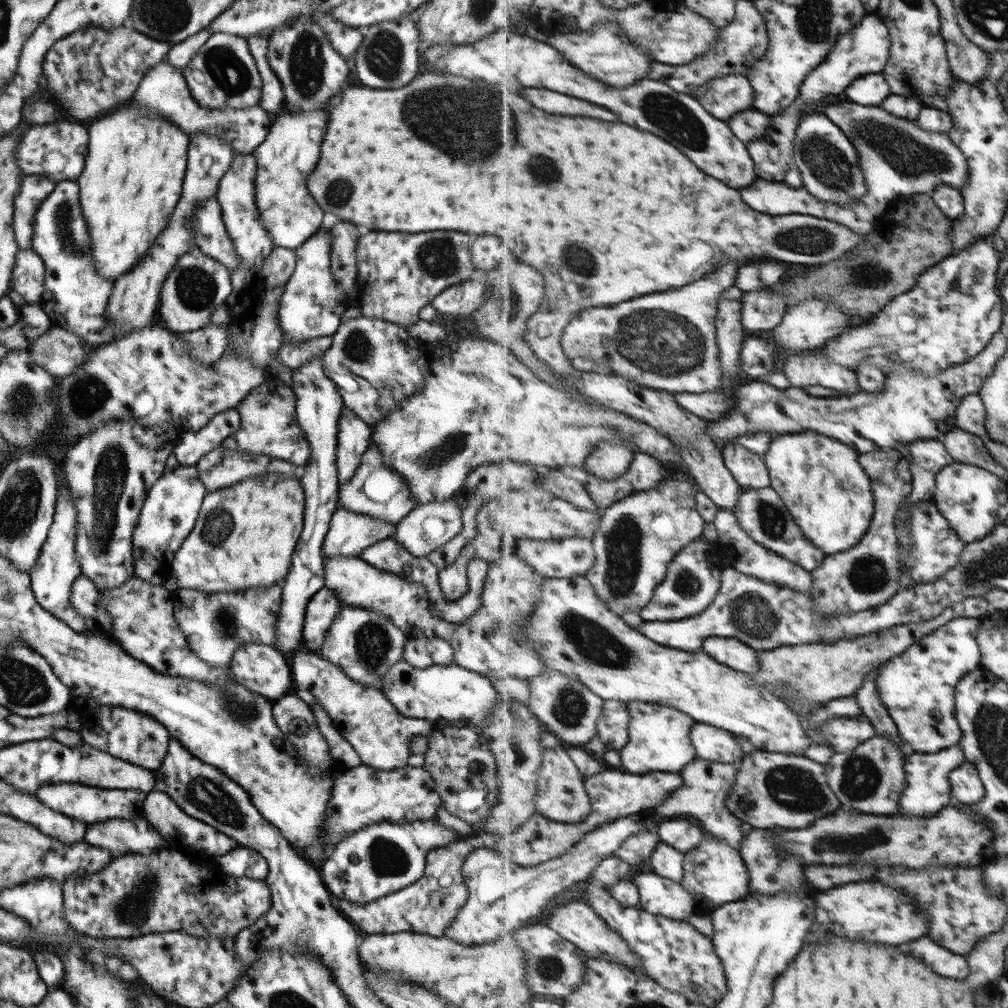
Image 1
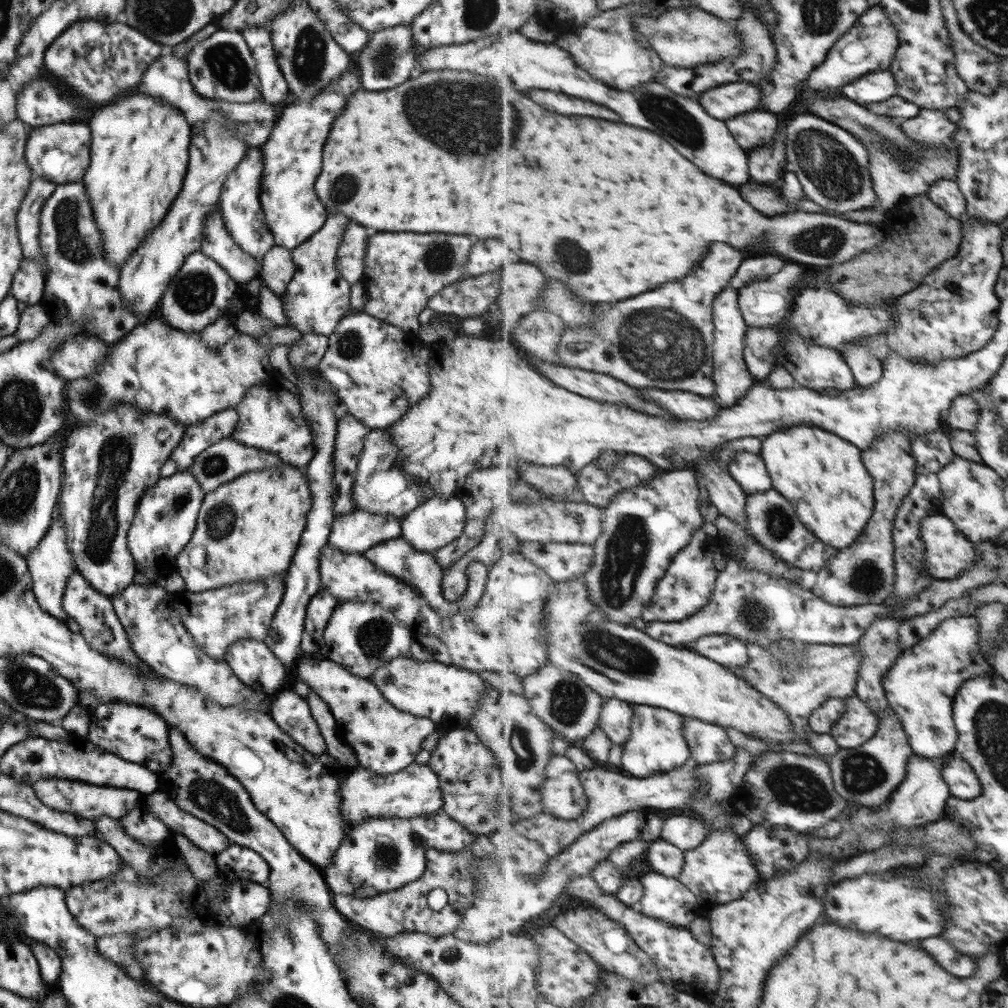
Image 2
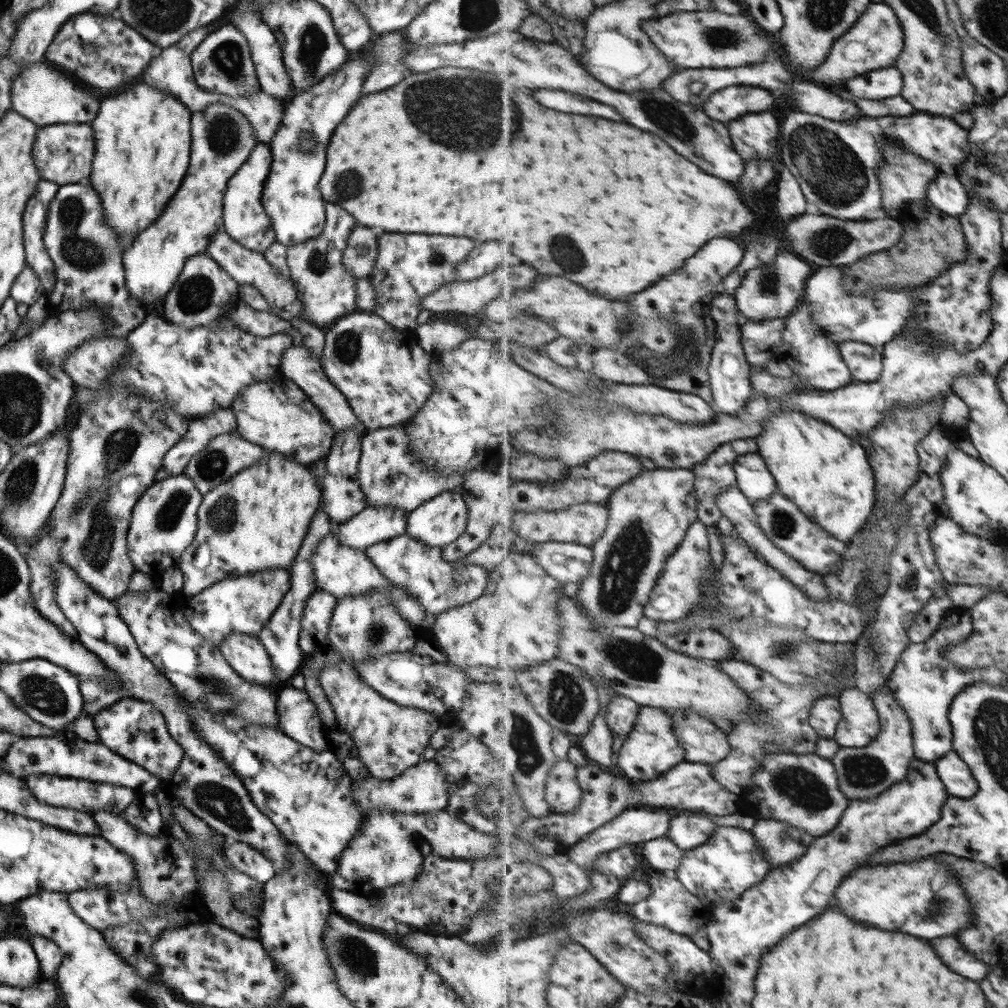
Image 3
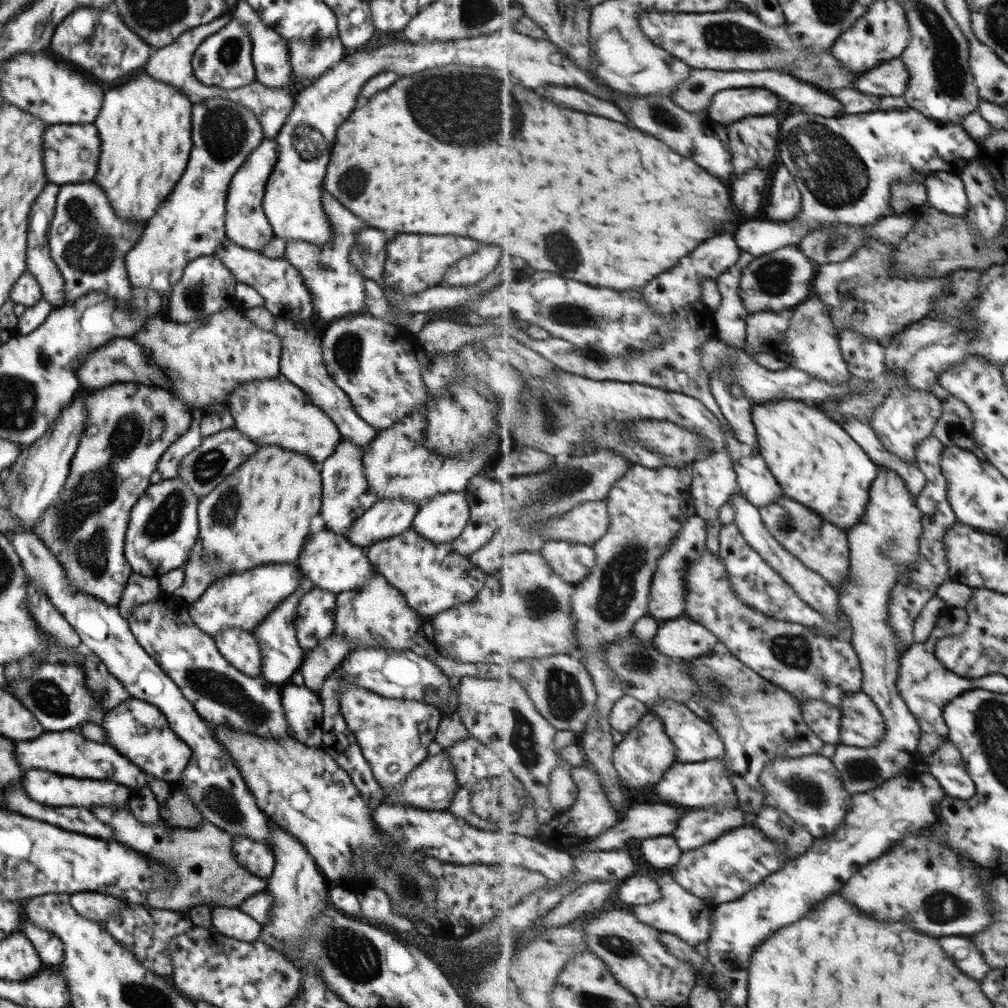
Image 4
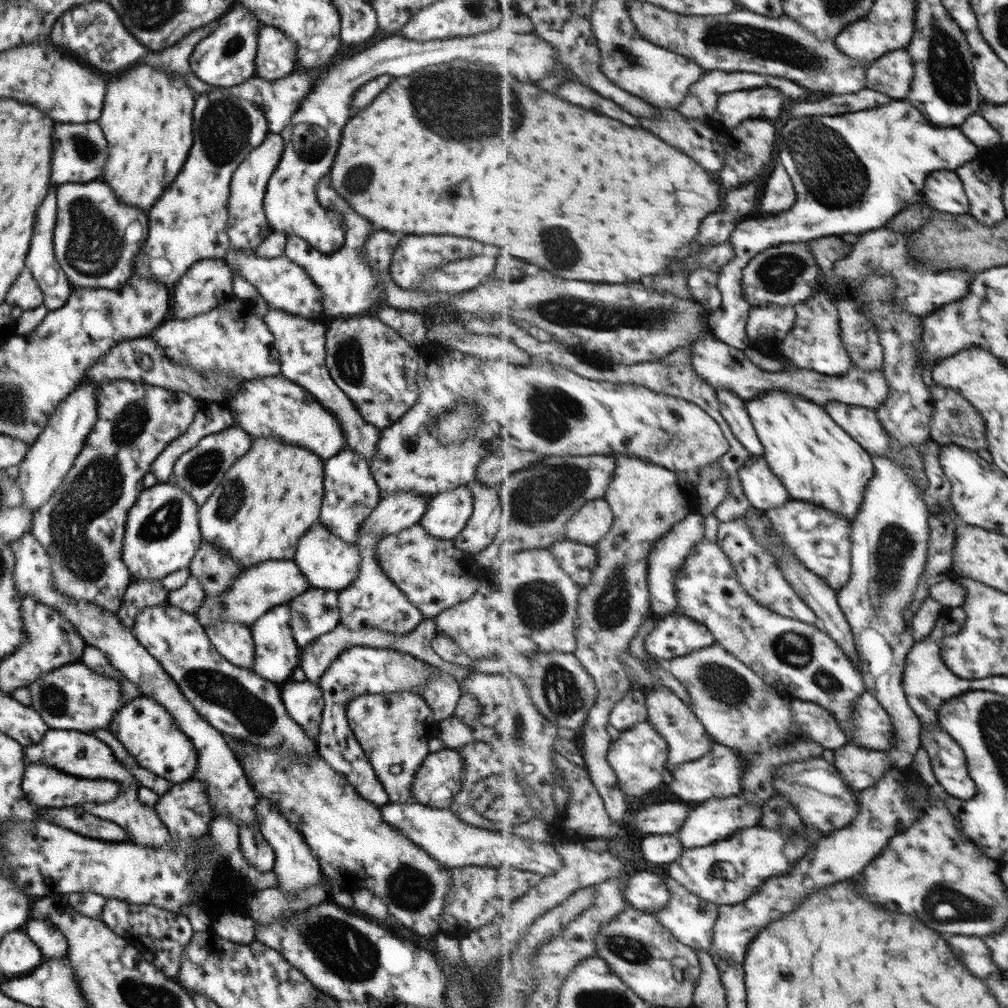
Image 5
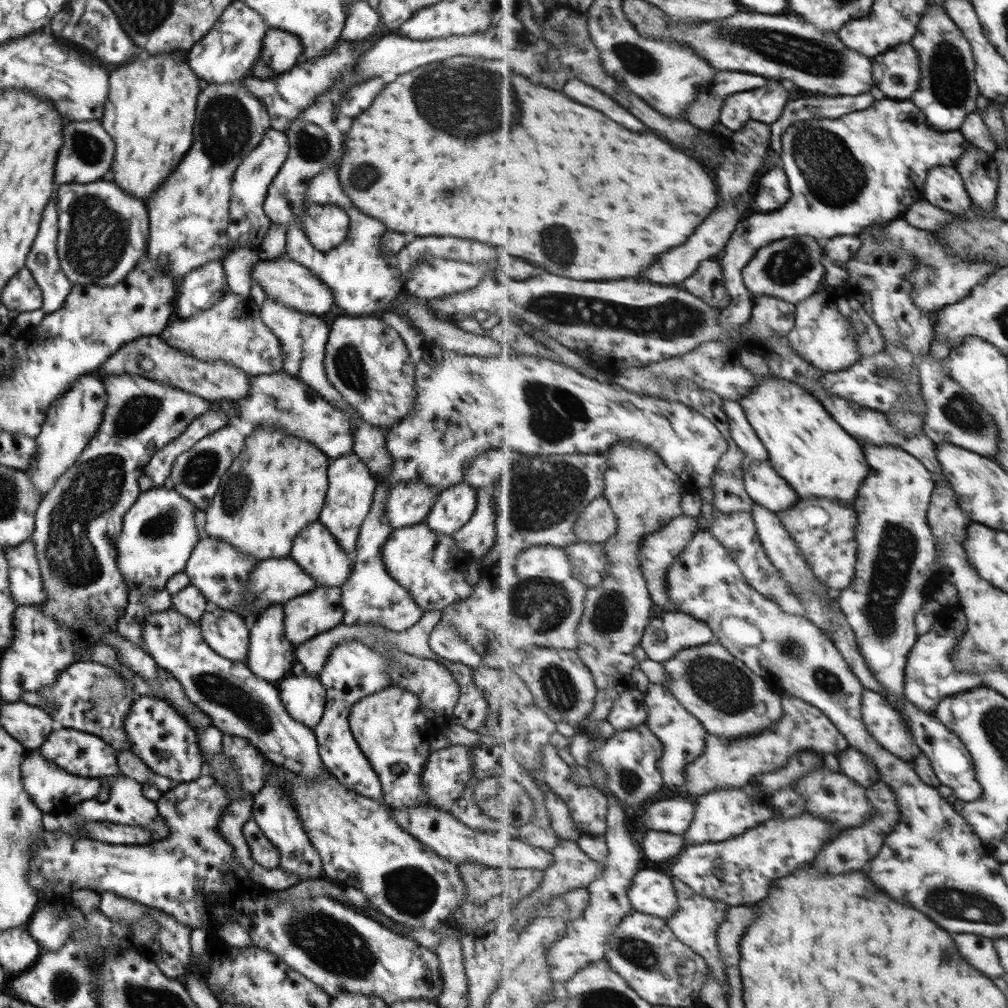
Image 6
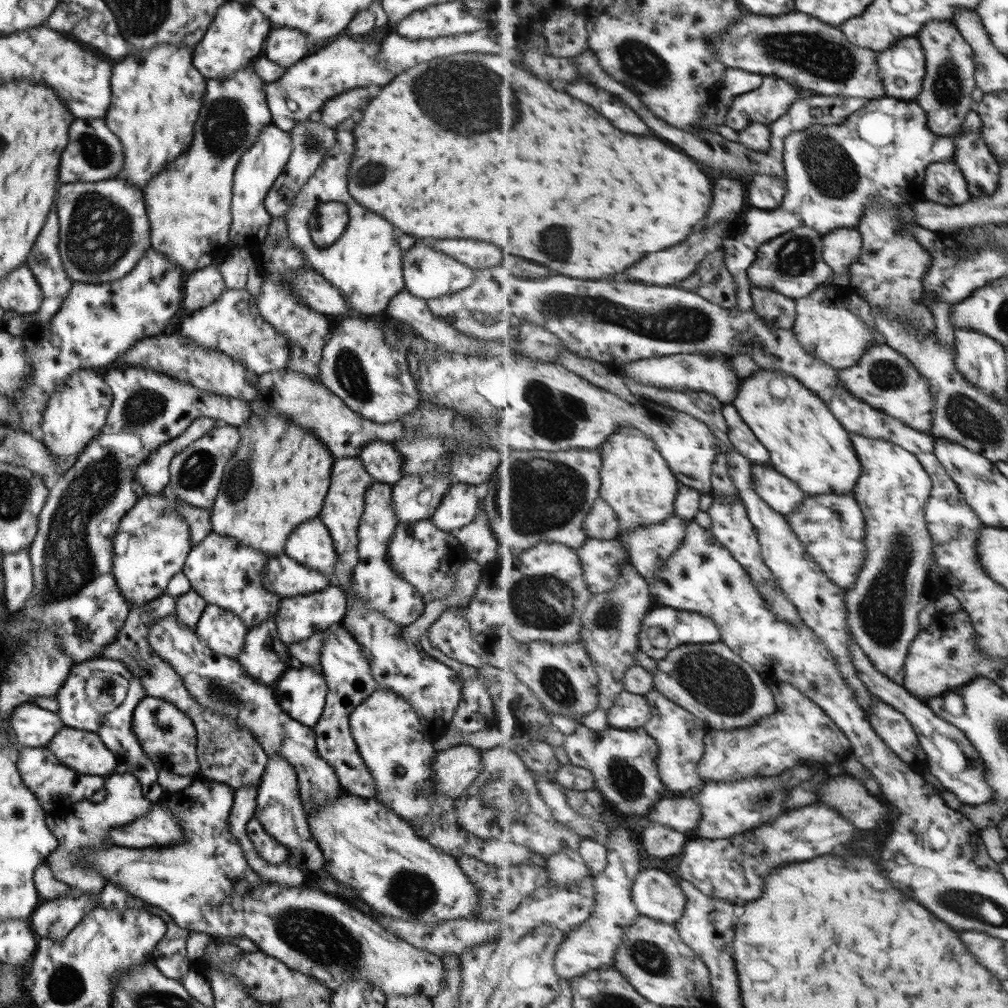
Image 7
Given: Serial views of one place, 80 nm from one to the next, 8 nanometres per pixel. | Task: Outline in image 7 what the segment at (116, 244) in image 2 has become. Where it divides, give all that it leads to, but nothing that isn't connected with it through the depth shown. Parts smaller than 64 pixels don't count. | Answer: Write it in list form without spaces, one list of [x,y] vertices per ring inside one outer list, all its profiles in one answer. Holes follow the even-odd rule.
[[[162,42],[149,50],[125,56],[111,72],[111,104],[102,118],[108,129],[119,138],[123,148],[123,168],[117,179],[143,190],[149,180],[163,170],[165,164],[175,160],[191,142],[191,128],[197,120],[205,92],[205,78],[195,70],[191,62],[191,46],[175,46]]]

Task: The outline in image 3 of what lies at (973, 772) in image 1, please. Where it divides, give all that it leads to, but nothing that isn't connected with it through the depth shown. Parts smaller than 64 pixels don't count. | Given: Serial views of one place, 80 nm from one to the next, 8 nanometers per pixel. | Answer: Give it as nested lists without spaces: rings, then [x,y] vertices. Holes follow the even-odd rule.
[[[955,750],[935,761],[935,764],[951,798],[966,800],[975,797],[979,792],[980,786],[971,767]]]

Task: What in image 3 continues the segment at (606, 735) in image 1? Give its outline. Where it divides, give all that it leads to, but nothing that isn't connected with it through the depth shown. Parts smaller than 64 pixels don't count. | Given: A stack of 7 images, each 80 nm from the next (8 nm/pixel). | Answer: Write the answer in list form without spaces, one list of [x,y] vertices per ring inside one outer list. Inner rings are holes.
[[[618,696],[613,698],[611,704],[606,708],[606,724],[608,728],[623,741],[627,740],[636,725],[640,708],[640,703],[632,699]]]

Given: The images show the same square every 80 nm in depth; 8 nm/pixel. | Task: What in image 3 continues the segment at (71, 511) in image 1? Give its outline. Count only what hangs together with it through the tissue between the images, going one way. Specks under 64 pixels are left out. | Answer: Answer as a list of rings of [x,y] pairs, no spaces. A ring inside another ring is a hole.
[[[42,533],[37,544],[24,558],[30,574],[29,592],[34,607],[43,618],[52,622],[66,635],[73,637],[77,634],[75,627],[63,616],[55,600],[55,583],[52,564],[60,562],[59,549],[55,539],[49,533]]]

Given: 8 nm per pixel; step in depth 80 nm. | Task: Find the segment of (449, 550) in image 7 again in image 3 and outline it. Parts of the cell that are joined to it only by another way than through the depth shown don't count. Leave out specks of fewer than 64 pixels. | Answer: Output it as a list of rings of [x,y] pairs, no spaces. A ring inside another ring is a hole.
[[[407,533],[369,546],[363,552],[392,585],[404,590],[433,616],[479,598],[486,587],[488,573],[482,566],[462,564],[461,560],[443,561],[441,547],[421,545]]]

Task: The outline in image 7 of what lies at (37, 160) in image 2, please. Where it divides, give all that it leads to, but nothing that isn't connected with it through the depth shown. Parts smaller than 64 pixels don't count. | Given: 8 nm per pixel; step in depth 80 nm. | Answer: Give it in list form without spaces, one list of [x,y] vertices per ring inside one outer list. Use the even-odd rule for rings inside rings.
[[[102,118],[75,120],[67,130],[67,146],[61,152],[59,160],[59,182],[69,184],[74,182],[101,182],[111,179],[121,170],[121,144]]]

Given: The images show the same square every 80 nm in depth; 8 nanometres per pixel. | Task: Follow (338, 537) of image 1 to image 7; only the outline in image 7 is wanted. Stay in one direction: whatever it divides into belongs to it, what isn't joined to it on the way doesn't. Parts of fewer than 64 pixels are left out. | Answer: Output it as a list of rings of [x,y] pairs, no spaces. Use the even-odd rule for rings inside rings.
[[[405,475],[392,485],[392,509],[398,522],[428,520],[436,510],[441,497],[455,482],[437,475]]]

